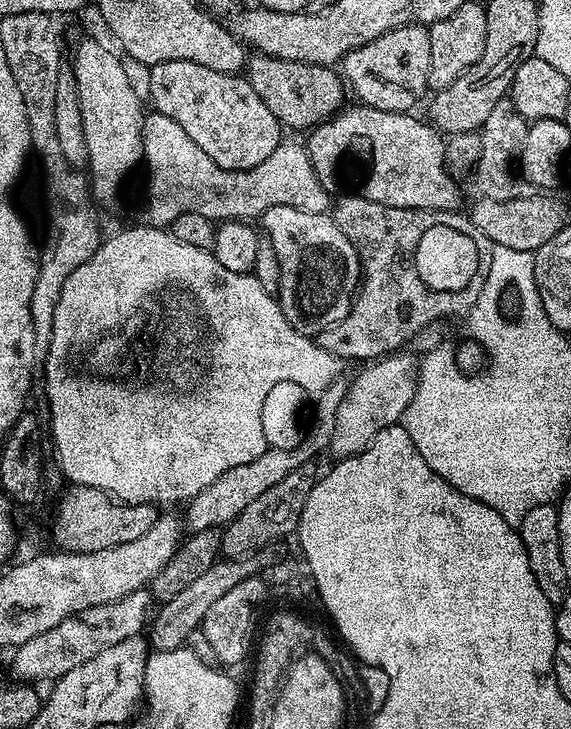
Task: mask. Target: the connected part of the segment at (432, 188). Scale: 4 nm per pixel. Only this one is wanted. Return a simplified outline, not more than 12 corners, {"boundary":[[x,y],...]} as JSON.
{"boundary":[[345,107],[307,133],[325,188],[387,208],[461,207],[445,137]]}

